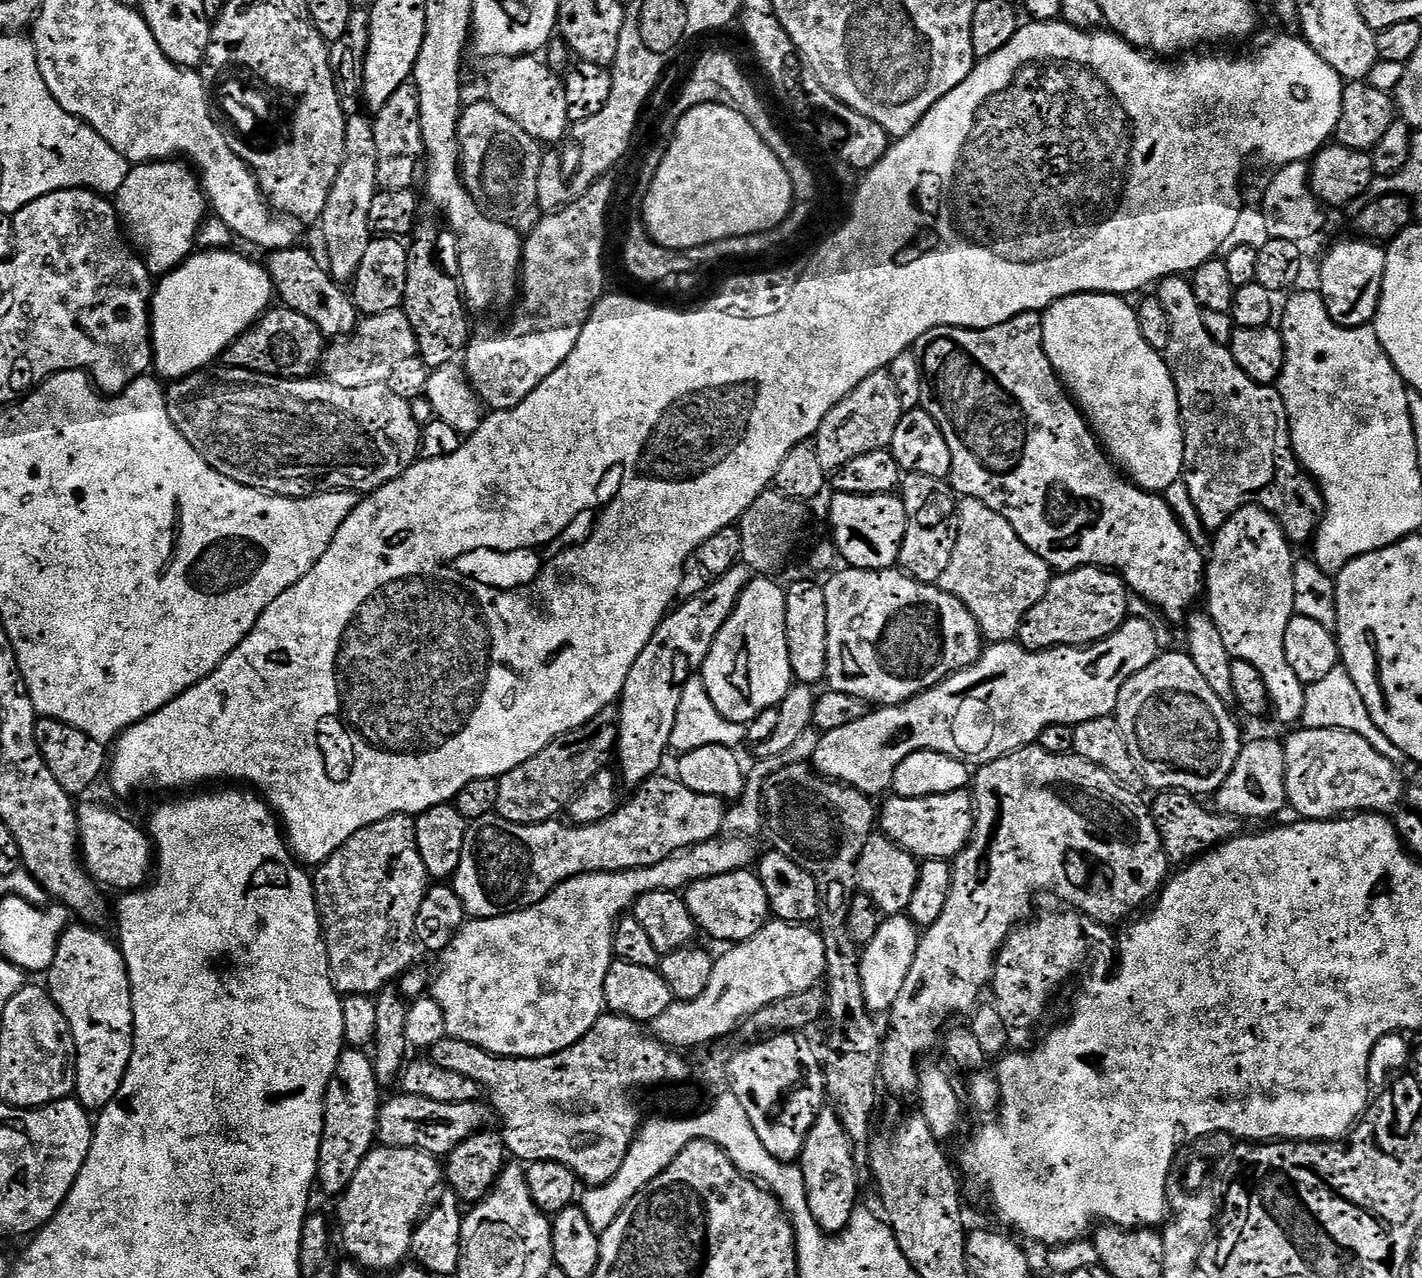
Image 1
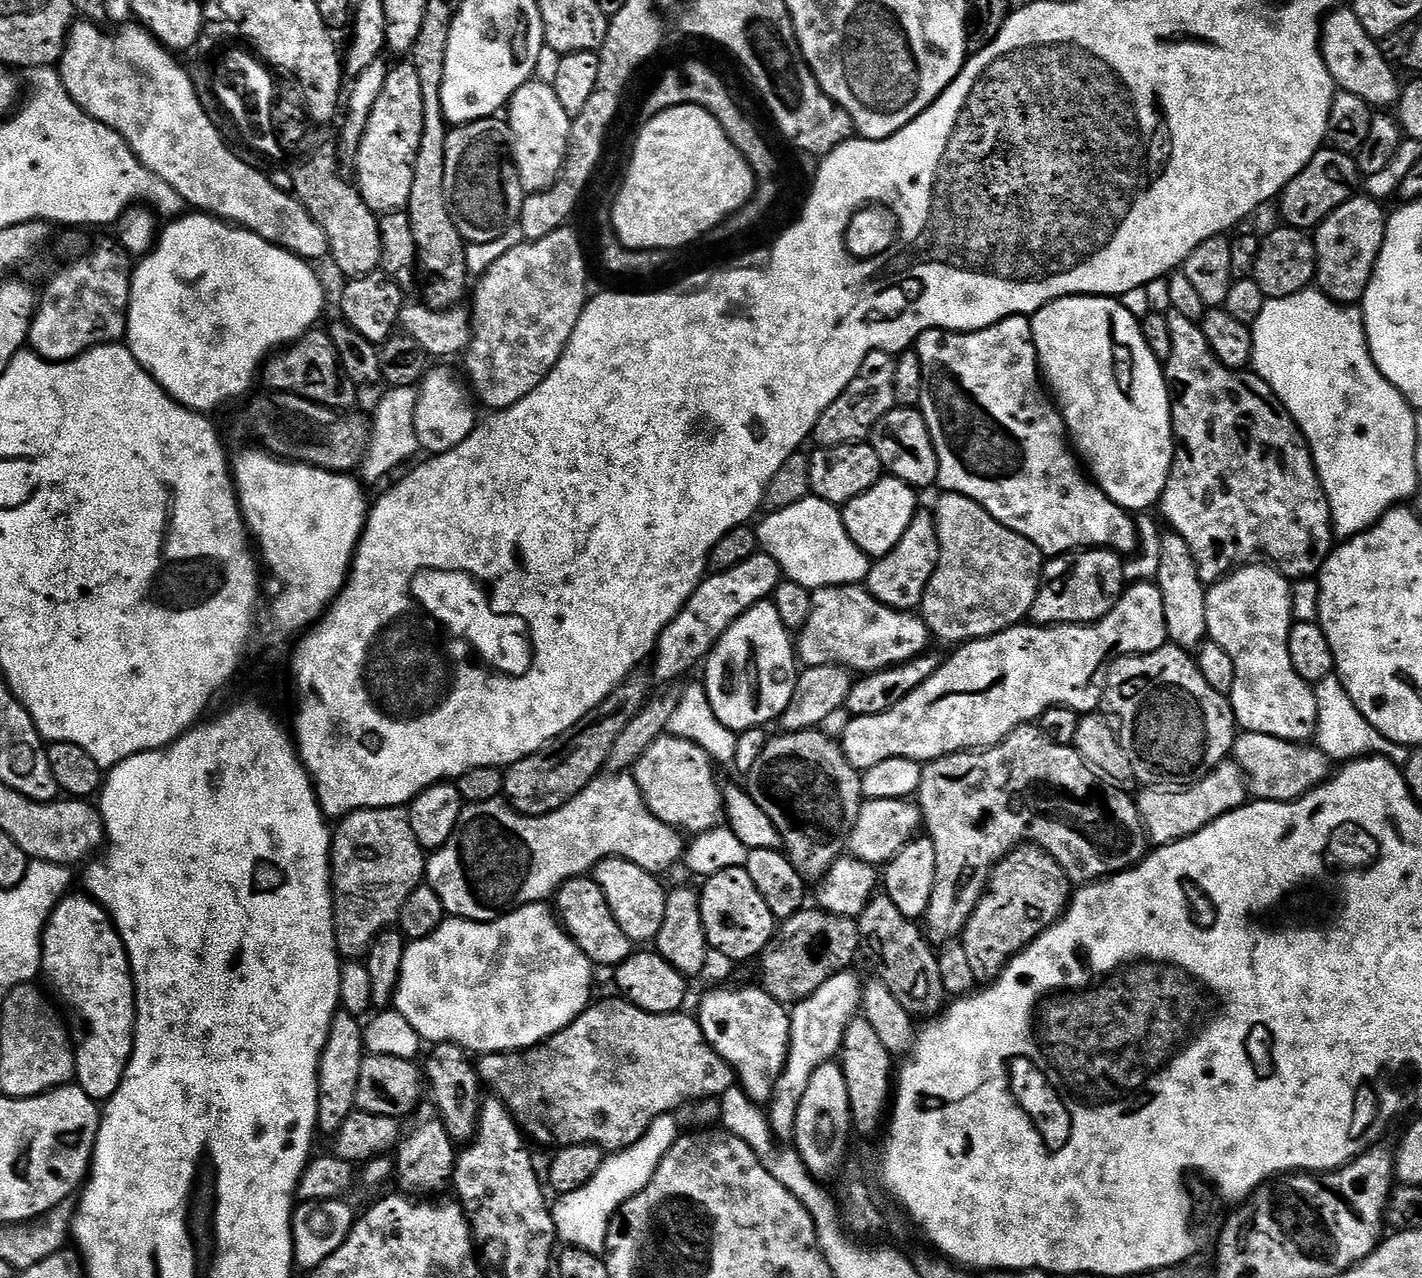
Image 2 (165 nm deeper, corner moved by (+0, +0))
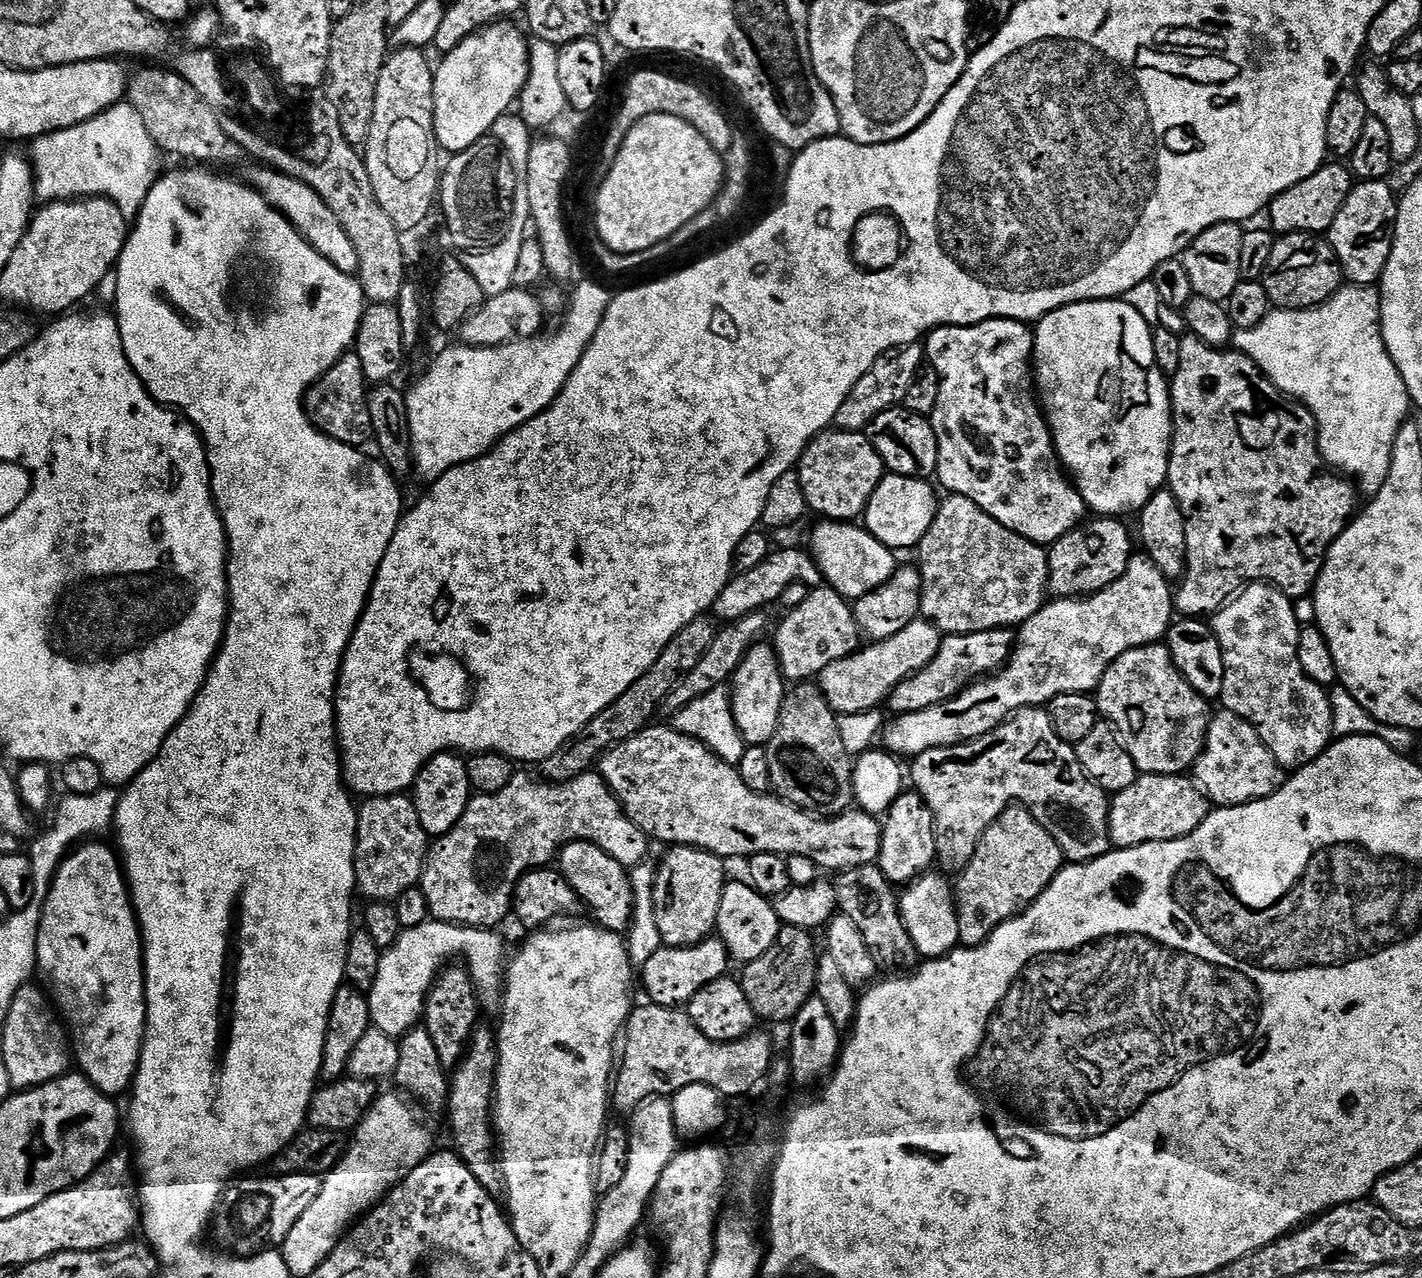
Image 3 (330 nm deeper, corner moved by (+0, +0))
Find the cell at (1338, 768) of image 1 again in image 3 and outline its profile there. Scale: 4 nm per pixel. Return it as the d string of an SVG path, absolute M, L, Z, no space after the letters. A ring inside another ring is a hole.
M1220 710L1220 713L1213 715L1208 721L1208 733L1206 742L1200 757L1194 765L1194 783L1213 805L1221 808L1232 808L1235 804L1248 804L1251 800L1261 800L1280 789L1286 779L1285 769L1270 754L1270 750L1262 742L1262 738L1254 730L1250 722L1246 722L1238 714L1227 710Z

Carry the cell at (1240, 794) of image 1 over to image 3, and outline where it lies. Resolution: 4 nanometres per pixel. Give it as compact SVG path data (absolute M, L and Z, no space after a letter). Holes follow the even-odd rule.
M1137 775L1134 786L1115 793L1108 810L1108 836L1116 848L1133 848L1150 842L1170 842L1189 836L1208 817L1210 801L1187 775Z

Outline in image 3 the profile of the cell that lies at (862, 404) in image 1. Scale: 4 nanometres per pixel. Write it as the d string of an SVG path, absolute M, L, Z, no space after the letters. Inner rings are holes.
M923 343L906 344L890 352L885 352L874 362L872 369L850 390L846 402L838 406L835 427L841 432L864 432L868 423L888 408L903 405L904 396L920 374L926 360L926 348Z

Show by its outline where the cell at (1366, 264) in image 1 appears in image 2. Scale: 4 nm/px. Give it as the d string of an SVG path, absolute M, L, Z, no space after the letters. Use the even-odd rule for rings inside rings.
M1354 194L1342 206L1338 206L1338 210L1331 212L1331 214L1329 214L1329 216L1314 229L1314 243L1316 246L1316 280L1318 281L1318 287L1321 292L1325 292L1331 300L1336 301L1338 304L1356 306L1364 299L1364 295L1368 289L1368 283L1372 280L1372 271L1376 269L1376 259L1380 257L1380 251L1382 250L1384 228L1388 225L1388 216L1386 215L1386 211L1384 212L1384 207L1385 205L1381 203L1381 201L1374 199L1372 196L1367 194Z

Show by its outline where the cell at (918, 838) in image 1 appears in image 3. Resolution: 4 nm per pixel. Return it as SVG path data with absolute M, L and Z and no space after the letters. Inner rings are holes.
M649 726L637 736L613 744L598 761L598 775L608 784L608 789L624 807L626 815L653 841L661 840L664 846L700 848L721 858L747 858L763 852L785 858L801 856L815 862L817 869L829 868L832 874L879 861L882 824L873 813L849 810L839 816L825 818L794 806L775 794L763 796L748 788L747 782L740 777L739 767L718 758L702 742L676 731L672 726L656 727Z

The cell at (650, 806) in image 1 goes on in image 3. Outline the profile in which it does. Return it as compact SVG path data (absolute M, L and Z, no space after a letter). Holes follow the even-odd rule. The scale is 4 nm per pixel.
M520 770L517 771L514 778L510 778L510 782L505 788L498 790L498 794L494 794L493 796L473 795L472 799L468 801L468 805L460 821L449 830L447 836L437 839L435 843L429 847L424 866L424 875L422 877L422 887L426 894L426 902L428 903L431 919L446 920L449 924L462 924L469 928L495 929L497 927L496 923L498 923L499 920L506 919L512 912L512 895L516 892L517 882L520 881L525 874L532 871L533 868L549 867L549 865L557 859L560 849L572 840L585 840L594 846L598 846L602 850L606 850L606 854L610 854L610 858L614 858L623 868L629 870L635 868L638 864L645 863L647 856L644 855L648 852L650 837L626 815L624 807L622 807L619 800L613 796L612 791L608 789L608 784L605 783L603 778L595 771L586 771L581 774L581 776L576 776L572 780L563 782L541 782L539 779L537 780L538 781L532 776L527 776L524 770Z

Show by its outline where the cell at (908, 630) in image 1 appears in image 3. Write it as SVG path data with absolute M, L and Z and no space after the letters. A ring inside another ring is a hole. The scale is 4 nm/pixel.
M817 586L809 591L802 606L791 609L788 616L776 628L774 651L780 664L780 675L788 682L808 682L819 677L830 662L857 651L862 637L852 617L852 604L841 597L832 587ZM857 643L857 644L856 644Z

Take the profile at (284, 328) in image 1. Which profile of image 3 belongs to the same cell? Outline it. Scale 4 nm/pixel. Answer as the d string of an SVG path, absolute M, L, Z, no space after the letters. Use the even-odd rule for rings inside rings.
M349 350L308 389L304 398L304 411L308 414L308 421L324 436L343 444L364 446L367 440L369 443L373 439L369 395L370 385L364 379L362 362L356 357L355 351Z

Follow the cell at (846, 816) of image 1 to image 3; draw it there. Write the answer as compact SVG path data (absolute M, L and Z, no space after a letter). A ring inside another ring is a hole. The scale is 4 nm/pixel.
M796 682L784 693L774 738L766 746L768 780L780 799L825 818L853 807L853 757L843 746L836 713L814 682Z

